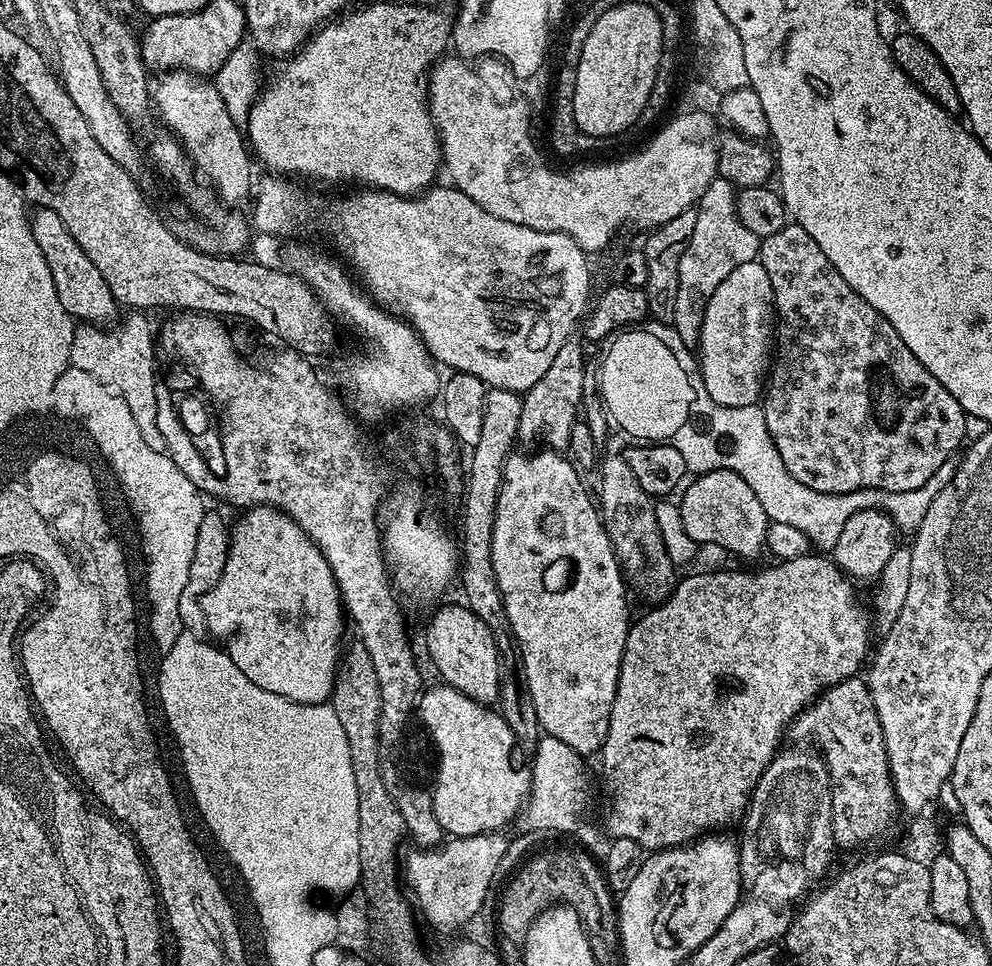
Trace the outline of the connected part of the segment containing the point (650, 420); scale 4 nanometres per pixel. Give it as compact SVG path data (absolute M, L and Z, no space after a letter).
M624 330L611 337L607 345L608 353L600 360L600 392L611 423L615 427L617 424L628 438L636 440L639 436L649 436L652 440L657 436L667 436L681 424L685 409L688 408L690 393L684 373L669 355L673 345L669 341L659 340L652 332L640 331L644 330Z

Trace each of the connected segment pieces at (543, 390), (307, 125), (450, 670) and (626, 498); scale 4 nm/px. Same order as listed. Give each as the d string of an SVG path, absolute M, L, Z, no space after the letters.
M570 338L562 342L562 350L554 354L554 362L550 362L546 374L530 386L528 392L522 396L522 418L520 419L520 431L526 437L537 436L545 440L547 447L552 450L564 450L571 440L571 430L578 424L578 409L581 407L583 372L586 363L584 348Z
M364 4L361 8L353 7L351 10L345 11L343 14L323 23L303 44L300 45L298 51L287 57L283 61L284 69L273 78L272 81L267 81L266 87L257 95L255 102L253 103L253 108L249 112L248 125L246 127L246 140L250 145L251 151L254 153L255 159L260 160L265 164L265 169L271 170L276 174L292 174L288 172L301 172L304 176L320 176L320 180L324 184L348 184L351 180L357 180L357 185L367 186L369 188L378 188L386 192L396 192L399 196L410 196L413 194L419 194L429 187L433 183L432 180L436 176L436 167L439 169L442 164L441 154L440 154L440 133L436 130L436 124L432 120L432 115L428 109L428 77L430 75L430 69L434 64L434 55L432 56L432 48L436 52L440 52L445 47L446 49L450 44L450 37L452 34L452 25L454 23L453 17L451 15L447 16L444 12L439 12L436 8L427 8L424 4L418 4L415 8L408 8L404 12L404 16L388 16L388 12L380 4Z
M463 603L444 605L428 624L428 633L424 640L428 643L428 656L436 667L439 679L449 684L454 690L466 694L466 698L474 698L479 704L495 705L500 698L500 651L490 634L490 626L478 618Z
M606 455L599 461L600 496L598 492L598 507L600 521L604 523L606 534L610 538L612 548L616 552L616 559L626 577L627 583L636 587L636 592L644 600L649 600L649 605L655 606L665 600L672 593L678 579L677 565L670 562L670 554L666 554L666 546L662 546L662 534L658 534L658 521L654 518L654 500L646 490L639 485L638 478L624 460L623 455Z

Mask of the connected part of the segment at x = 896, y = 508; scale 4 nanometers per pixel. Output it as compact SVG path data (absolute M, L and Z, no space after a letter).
M759 403L750 406L730 406L728 408L728 436L724 436L724 432L712 432L712 436L704 436L704 444L700 444L700 448L696 448L696 444L692 444L692 452L688 452L688 460L692 460L692 464L687 467L687 471L692 474L713 472L714 470L730 470L734 474L738 474L738 478L744 479L746 486L750 486L750 490L754 490L758 502L762 502L762 510L766 510L769 521L786 523L797 530L802 530L802 534L806 534L806 538L815 547L817 544L820 547L817 549L820 550L831 550L838 542L838 534L842 534L842 526L846 526L849 518L854 518L854 514L871 508L883 509L887 512L888 517L892 519L892 523L901 533L915 533L916 528L922 526L922 518L926 518L926 510L930 510L930 502L934 502L934 498L938 498L940 491L952 481L958 467L955 459L942 462L942 466L938 466L938 470L934 470L934 474L930 474L930 478L926 478L926 482L922 482L922 486L918 486L918 490L887 492L877 488L863 488L846 494L822 494L818 490L810 490L810 486L802 486L802 482L798 482L798 478L794 478L794 474L790 474L790 470L786 470L786 466L770 438L770 430L766 430L764 410Z

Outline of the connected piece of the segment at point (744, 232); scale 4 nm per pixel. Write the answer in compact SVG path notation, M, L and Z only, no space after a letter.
M717 174L710 186L702 190L702 198L694 205L694 234L690 234L688 245L678 262L678 294L674 298L674 318L670 325L681 345L699 345L706 306L714 290L718 290L718 286L722 286L722 282L730 278L738 266L742 266L742 262L759 257L761 239L746 228L736 213L737 193L730 181Z

